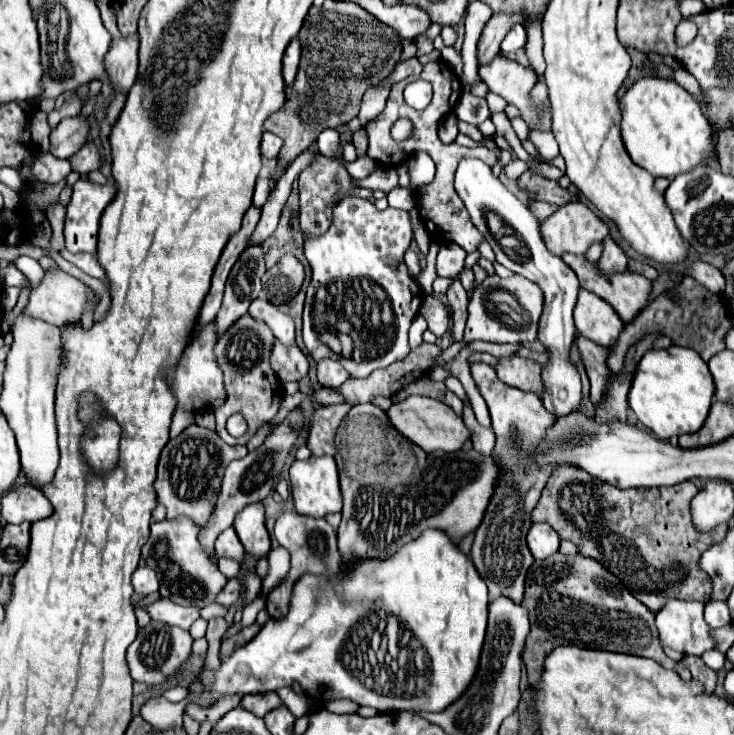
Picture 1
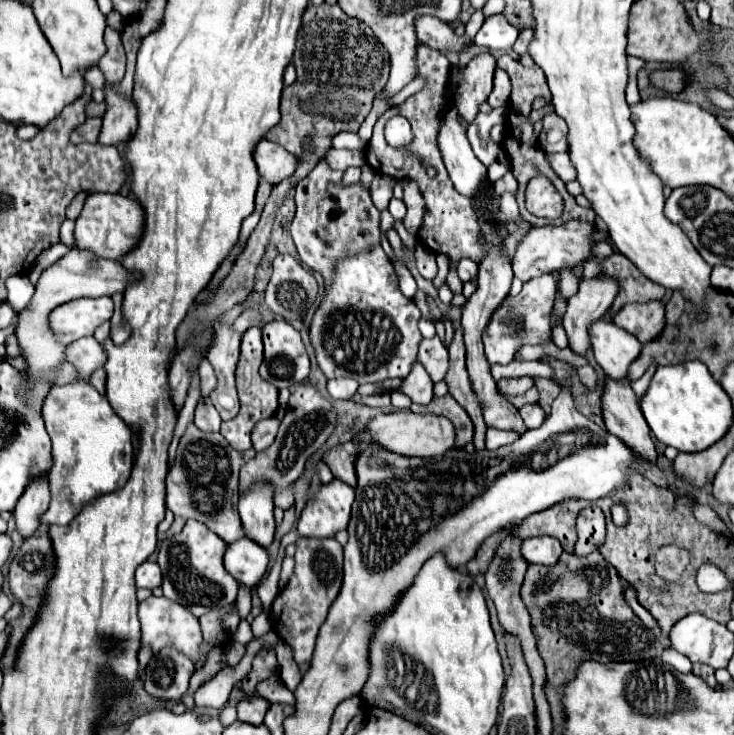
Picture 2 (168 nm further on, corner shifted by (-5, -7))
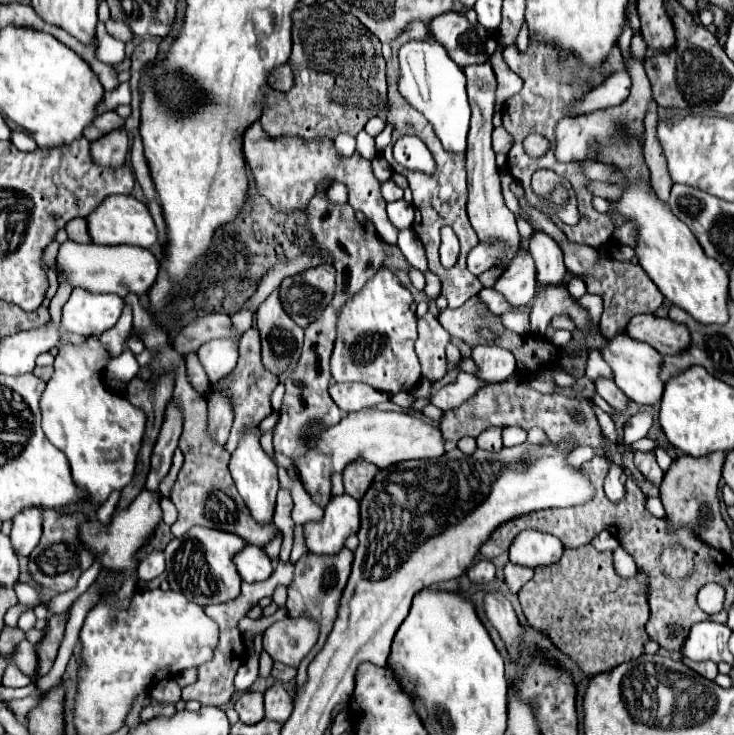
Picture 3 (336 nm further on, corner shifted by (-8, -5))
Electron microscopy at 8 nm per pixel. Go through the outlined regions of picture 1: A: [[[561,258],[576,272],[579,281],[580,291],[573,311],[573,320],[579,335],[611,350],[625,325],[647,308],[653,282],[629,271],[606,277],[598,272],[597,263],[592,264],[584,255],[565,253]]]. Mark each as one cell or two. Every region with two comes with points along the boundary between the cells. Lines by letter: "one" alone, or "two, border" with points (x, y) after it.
A: two, border (580, 289), (586, 289), (603, 299), (614, 310), (624, 325)

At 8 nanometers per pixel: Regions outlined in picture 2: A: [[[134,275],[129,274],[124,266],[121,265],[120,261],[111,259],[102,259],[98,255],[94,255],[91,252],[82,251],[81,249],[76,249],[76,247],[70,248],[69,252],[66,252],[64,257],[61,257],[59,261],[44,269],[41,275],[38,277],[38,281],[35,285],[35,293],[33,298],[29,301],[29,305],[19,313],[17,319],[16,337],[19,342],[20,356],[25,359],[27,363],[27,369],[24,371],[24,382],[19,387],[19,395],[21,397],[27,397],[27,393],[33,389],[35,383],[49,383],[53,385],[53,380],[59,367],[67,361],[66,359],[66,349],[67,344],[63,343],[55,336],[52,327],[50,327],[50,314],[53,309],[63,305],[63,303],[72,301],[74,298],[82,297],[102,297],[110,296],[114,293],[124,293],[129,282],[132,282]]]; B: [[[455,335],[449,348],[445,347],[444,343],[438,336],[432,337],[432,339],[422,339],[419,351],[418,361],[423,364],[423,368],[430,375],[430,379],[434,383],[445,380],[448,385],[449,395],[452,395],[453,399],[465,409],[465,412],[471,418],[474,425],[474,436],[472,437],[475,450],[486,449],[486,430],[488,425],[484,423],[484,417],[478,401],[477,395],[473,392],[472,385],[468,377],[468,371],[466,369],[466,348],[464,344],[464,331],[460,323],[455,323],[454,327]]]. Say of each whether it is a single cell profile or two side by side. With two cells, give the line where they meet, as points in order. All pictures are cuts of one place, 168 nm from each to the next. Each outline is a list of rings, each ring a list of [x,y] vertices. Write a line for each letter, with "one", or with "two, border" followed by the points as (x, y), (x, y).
A: one
B: two, border (448, 348), (449, 366), (444, 377), (445, 379)

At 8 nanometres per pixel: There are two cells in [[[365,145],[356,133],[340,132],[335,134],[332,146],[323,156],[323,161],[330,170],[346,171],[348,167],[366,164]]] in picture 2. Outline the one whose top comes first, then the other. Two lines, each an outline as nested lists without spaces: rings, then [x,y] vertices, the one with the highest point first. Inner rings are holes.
[[[340,132],[335,134],[332,140],[332,147],[337,149],[349,149],[365,151],[365,145],[356,133],[352,132]]]
[[[331,146],[323,156],[323,161],[330,170],[344,172],[348,167],[362,167],[366,164],[366,157],[364,157],[364,151],[337,149]]]

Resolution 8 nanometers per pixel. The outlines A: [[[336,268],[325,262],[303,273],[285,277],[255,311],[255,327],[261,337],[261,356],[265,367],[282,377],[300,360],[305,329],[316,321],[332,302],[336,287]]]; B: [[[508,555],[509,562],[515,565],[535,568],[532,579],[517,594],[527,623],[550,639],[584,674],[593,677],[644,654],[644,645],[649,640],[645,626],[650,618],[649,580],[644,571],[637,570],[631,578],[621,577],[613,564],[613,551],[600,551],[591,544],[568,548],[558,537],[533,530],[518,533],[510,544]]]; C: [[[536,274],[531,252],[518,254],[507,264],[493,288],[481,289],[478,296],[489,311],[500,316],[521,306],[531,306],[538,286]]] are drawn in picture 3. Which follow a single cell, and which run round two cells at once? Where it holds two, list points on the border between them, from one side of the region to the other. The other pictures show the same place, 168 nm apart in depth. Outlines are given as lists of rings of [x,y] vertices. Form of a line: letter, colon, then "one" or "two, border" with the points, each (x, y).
A: two, border (279, 288), (278, 293), (283, 310), (304, 329)
B: two, border (564, 546), (561, 555), (554, 562), (534, 567)
C: two, border (492, 288), (499, 292), (514, 309)

